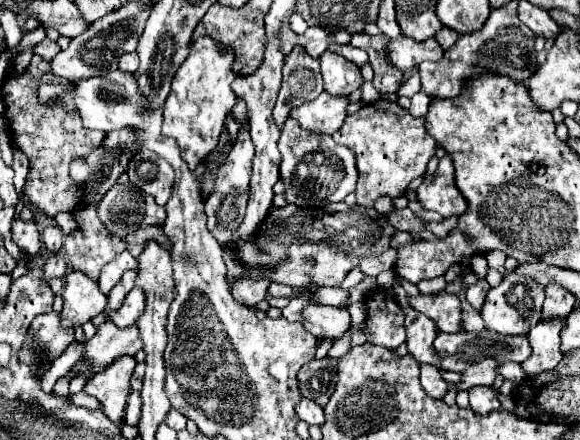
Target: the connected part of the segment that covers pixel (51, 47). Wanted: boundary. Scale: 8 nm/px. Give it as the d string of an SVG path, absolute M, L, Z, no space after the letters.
M43 39L41 43L37 43L37 45L33 47L33 51L35 51L37 55L41 55L41 57L49 63L49 59L53 59L53 55L57 55L57 51L61 51L61 47L59 47L55 41L51 41L51 39Z

